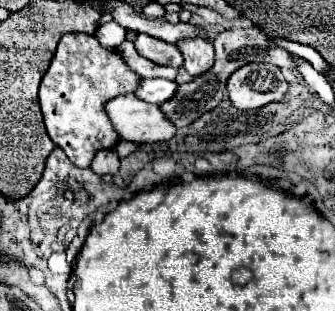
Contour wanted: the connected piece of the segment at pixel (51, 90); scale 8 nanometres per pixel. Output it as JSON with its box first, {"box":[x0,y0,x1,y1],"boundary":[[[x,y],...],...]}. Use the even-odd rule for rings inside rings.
{"box":[40,32,142,168],"boundary":[[[72,32],[58,42],[50,68],[40,82],[40,106],[50,140],[80,168],[88,168],[98,150],[114,148],[120,140],[104,106],[120,94],[134,94],[142,76],[132,72],[116,48],[104,48],[96,36]]]}

